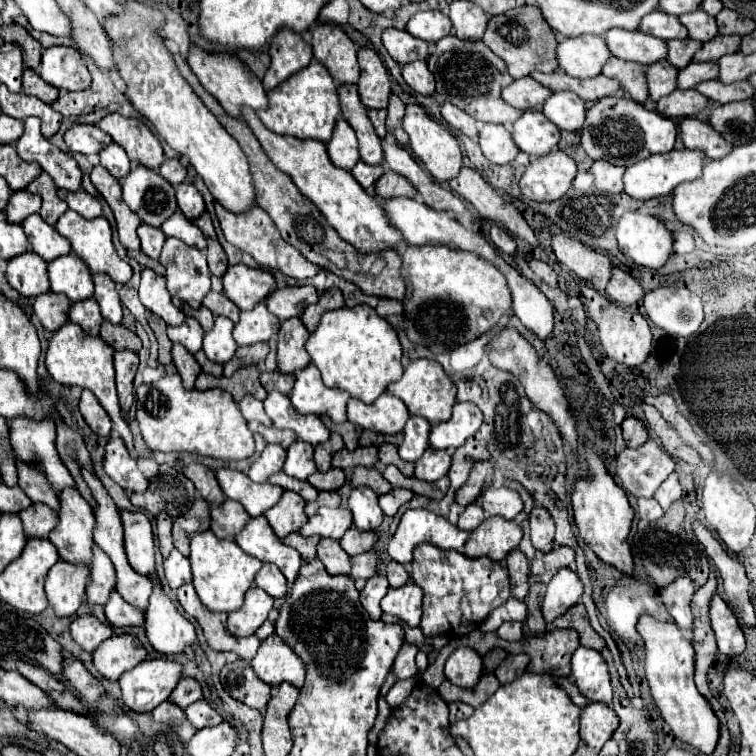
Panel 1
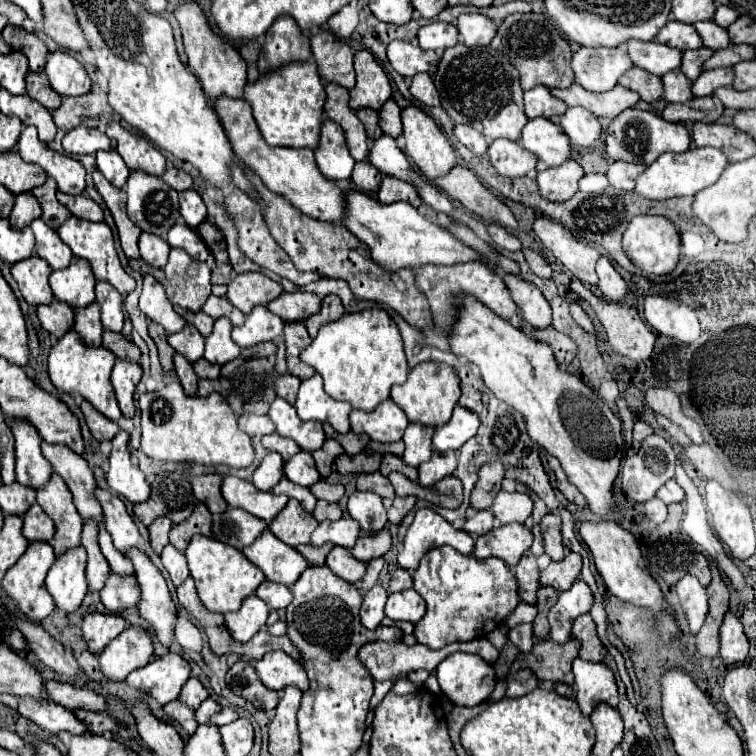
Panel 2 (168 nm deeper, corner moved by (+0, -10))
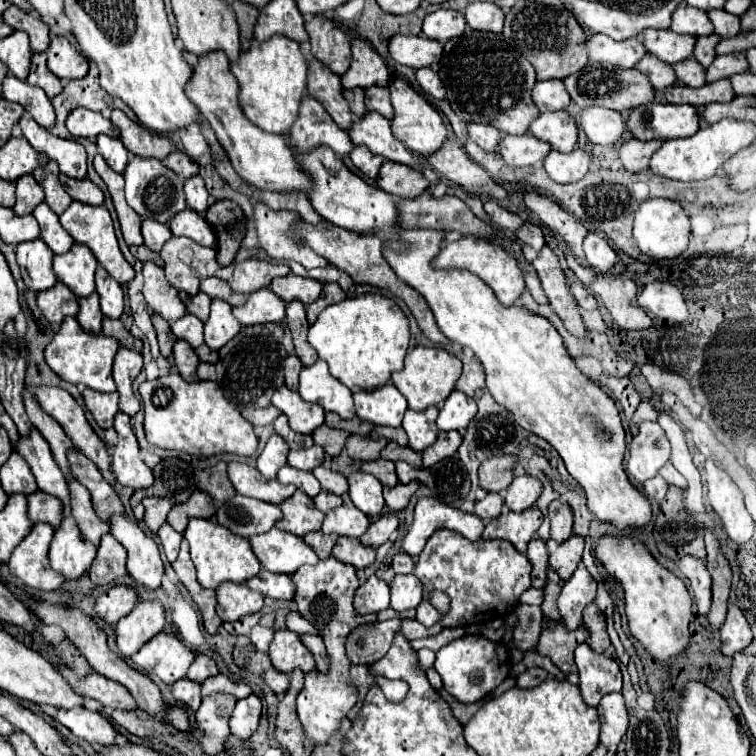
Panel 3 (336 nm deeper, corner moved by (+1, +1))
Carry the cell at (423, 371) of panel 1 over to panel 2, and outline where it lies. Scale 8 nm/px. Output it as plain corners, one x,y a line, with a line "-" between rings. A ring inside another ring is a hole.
420,362
416,364
408,380
400,386
392,388
392,400
406,412
410,422
418,422
424,426
442,426
450,420
454,406
460,398
460,378
458,372
444,362

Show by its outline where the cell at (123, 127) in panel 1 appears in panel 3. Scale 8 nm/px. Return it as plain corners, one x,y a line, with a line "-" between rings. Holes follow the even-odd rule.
113,109
111,121
113,121
113,125
119,127
121,141
129,153
143,157
143,159
151,159
151,157
153,159
165,159
169,155
171,141
167,137
143,129
139,123
131,121
123,111

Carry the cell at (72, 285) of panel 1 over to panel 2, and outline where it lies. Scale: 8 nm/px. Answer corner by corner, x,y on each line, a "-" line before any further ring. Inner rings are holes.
74,258
68,268
54,270
50,274
50,288
54,296
74,308
84,308
94,302
94,284
96,278
84,258

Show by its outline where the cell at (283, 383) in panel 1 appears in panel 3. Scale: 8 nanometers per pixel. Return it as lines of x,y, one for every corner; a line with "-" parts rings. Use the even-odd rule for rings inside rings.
289,355
285,361
283,361
283,373
285,373
285,385
291,389
291,391
297,391
297,383
299,383
299,373
303,369
303,363
299,361
297,355

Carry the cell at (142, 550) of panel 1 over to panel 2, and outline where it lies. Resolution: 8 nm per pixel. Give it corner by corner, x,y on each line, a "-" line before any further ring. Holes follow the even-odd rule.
96,488
94,496
96,496
96,500
102,506
104,526
110,532
110,536
114,540
114,546
122,554
126,554
130,548
136,548
140,544
138,542
140,540
140,534
138,534
138,528
136,528
134,520
126,512
124,502
118,496
114,496
112,492
102,490
102,488

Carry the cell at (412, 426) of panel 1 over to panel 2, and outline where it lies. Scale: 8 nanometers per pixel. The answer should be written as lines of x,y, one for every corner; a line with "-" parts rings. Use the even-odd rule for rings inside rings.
408,424
404,438
402,438
406,444
406,452
402,458
408,466
416,468
422,462
430,460
430,456
432,456
432,434
434,434
432,426

